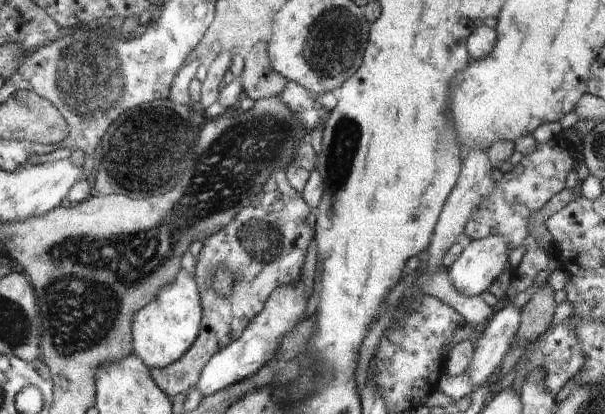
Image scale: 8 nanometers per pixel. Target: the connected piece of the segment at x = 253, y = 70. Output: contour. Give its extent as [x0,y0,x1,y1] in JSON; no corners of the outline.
[239,40,288,101]

